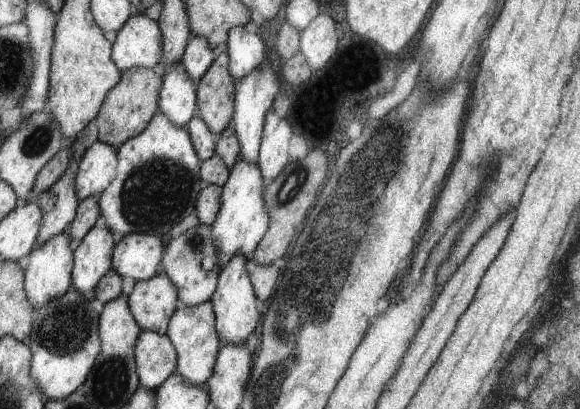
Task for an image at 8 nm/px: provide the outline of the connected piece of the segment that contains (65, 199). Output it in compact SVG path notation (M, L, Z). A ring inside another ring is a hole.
M80 133L70 143L71 158L62 177L36 198L44 211L43 225L36 247L55 235L68 231L71 223L75 221L80 203L77 196L76 175L80 160L87 151L86 136Z

